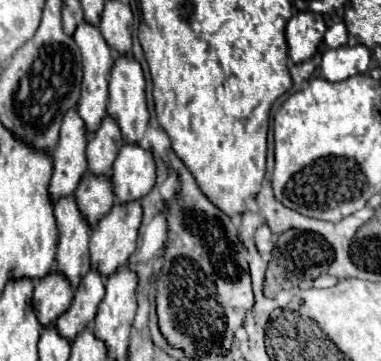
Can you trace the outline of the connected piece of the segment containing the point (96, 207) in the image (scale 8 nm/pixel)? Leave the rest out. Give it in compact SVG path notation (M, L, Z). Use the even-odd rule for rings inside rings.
M87 173L75 191L75 201L89 229L93 229L111 211L115 203L111 179Z

